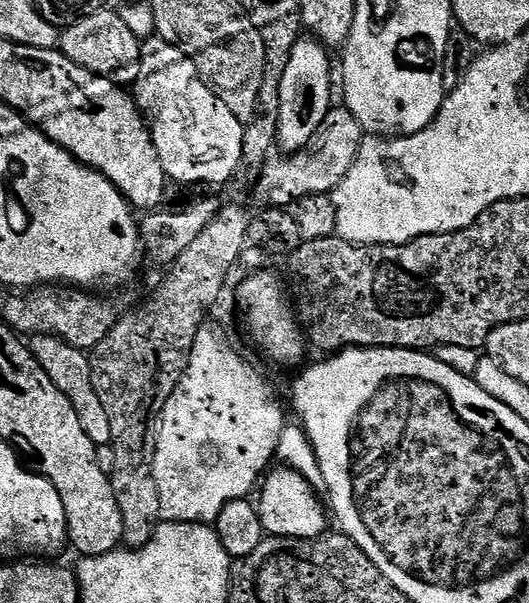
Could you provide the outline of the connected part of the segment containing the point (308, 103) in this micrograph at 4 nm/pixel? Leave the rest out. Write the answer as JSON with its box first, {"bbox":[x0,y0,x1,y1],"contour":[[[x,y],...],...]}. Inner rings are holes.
{"bbox":[277,36,333,155],"contour":[[[303,36],[293,48],[293,52],[289,56],[289,64],[285,64],[285,76],[281,76],[281,84],[279,85],[277,146],[280,151],[286,152],[288,155],[305,150],[310,142],[315,141],[325,116],[333,108],[333,102],[331,102],[331,58],[327,54],[330,54],[328,47],[324,46],[322,42],[311,36]]]}

